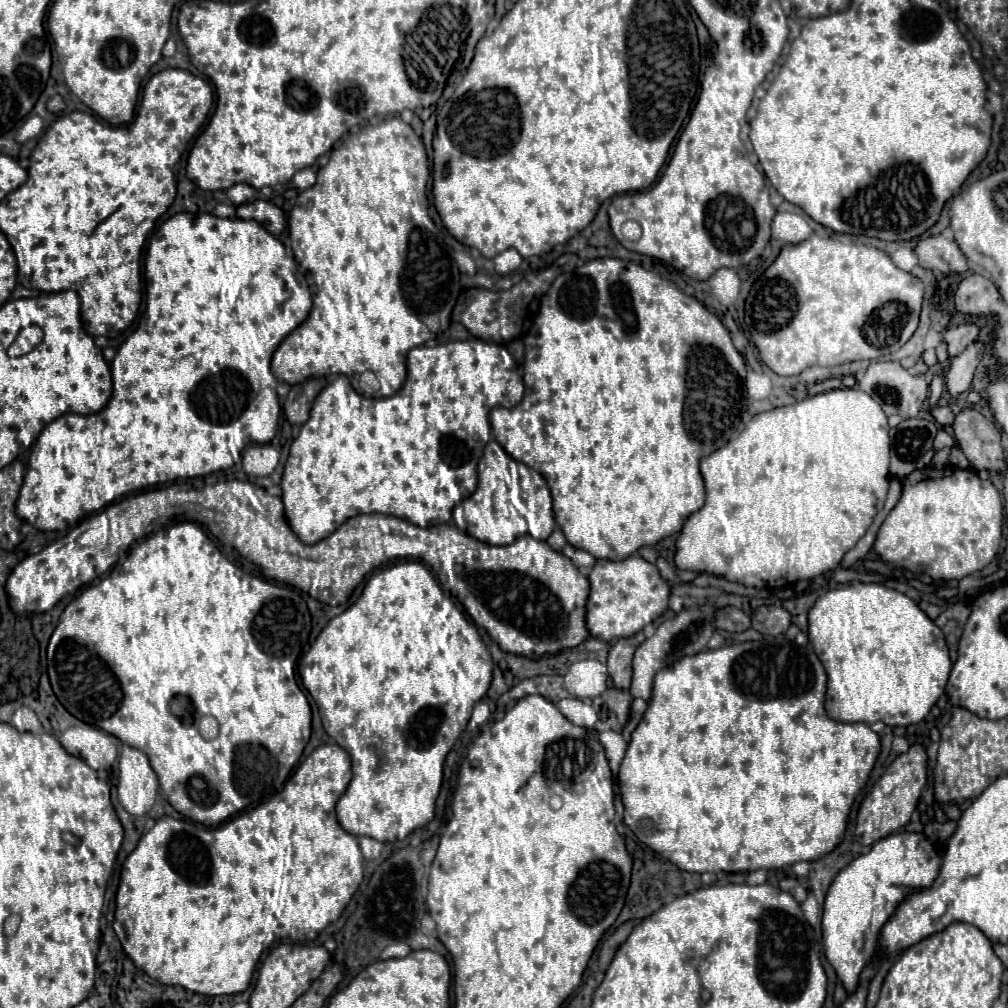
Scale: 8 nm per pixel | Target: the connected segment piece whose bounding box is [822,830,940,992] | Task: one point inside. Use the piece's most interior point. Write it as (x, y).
(861, 898)

